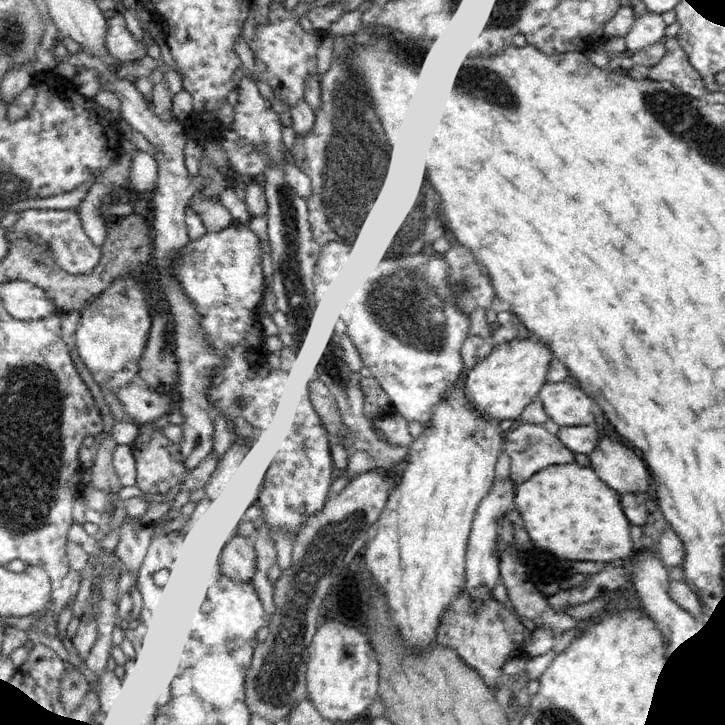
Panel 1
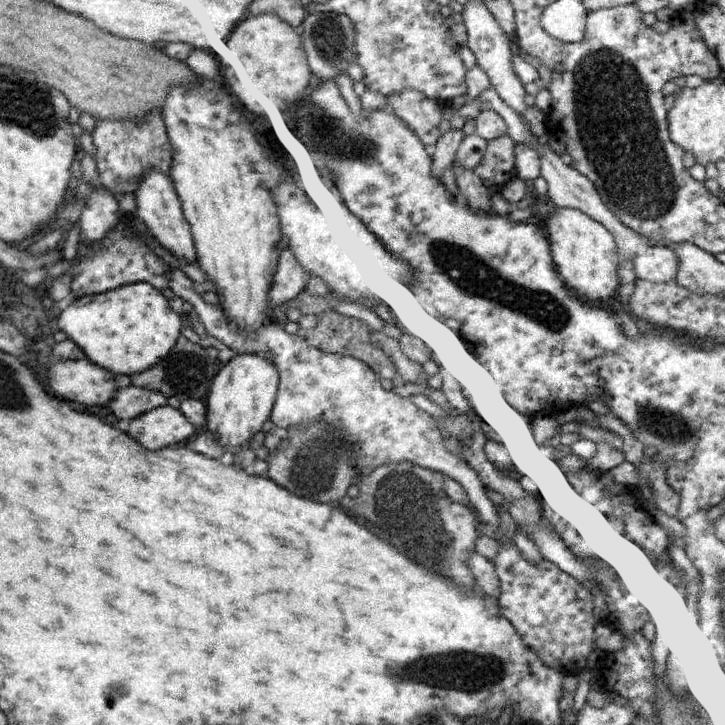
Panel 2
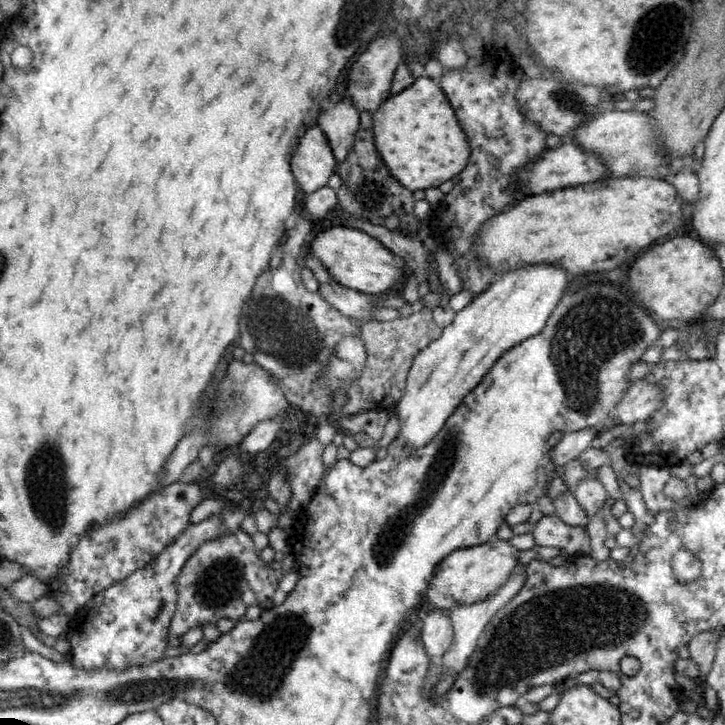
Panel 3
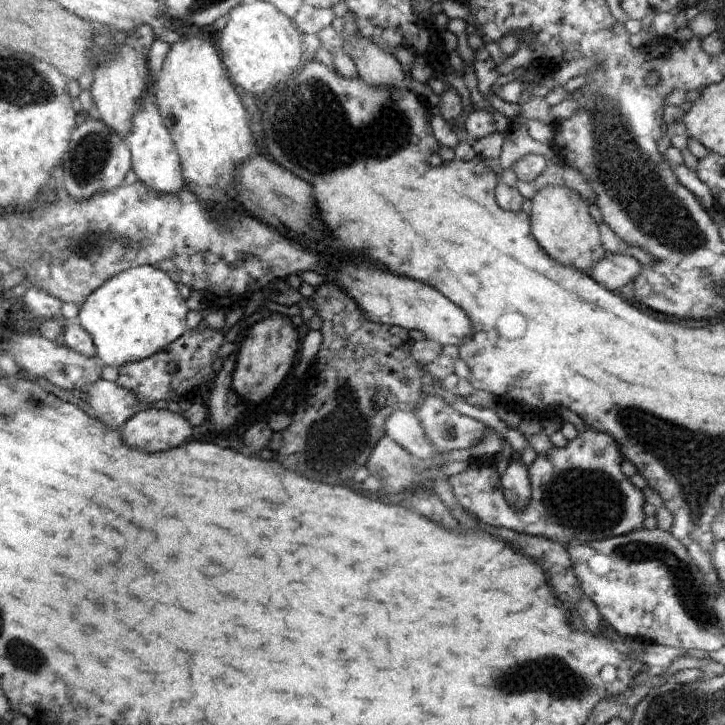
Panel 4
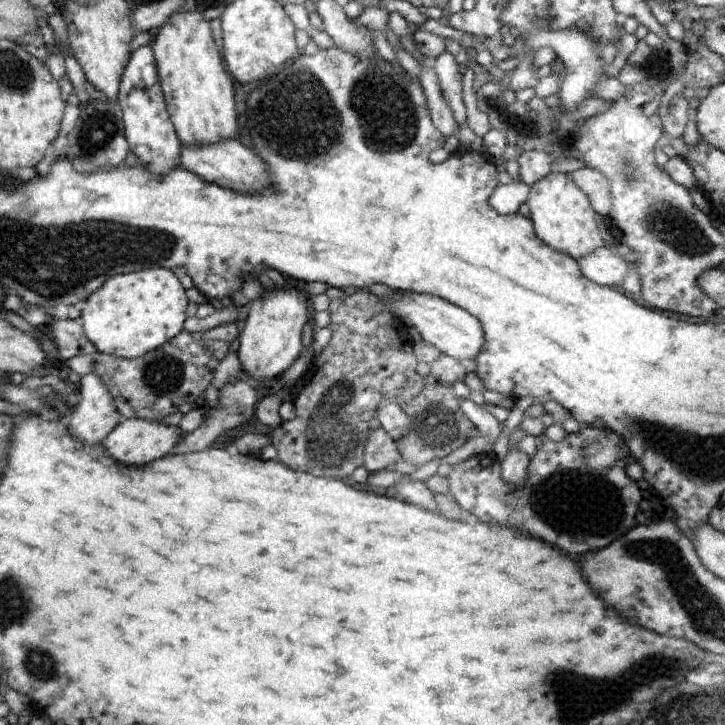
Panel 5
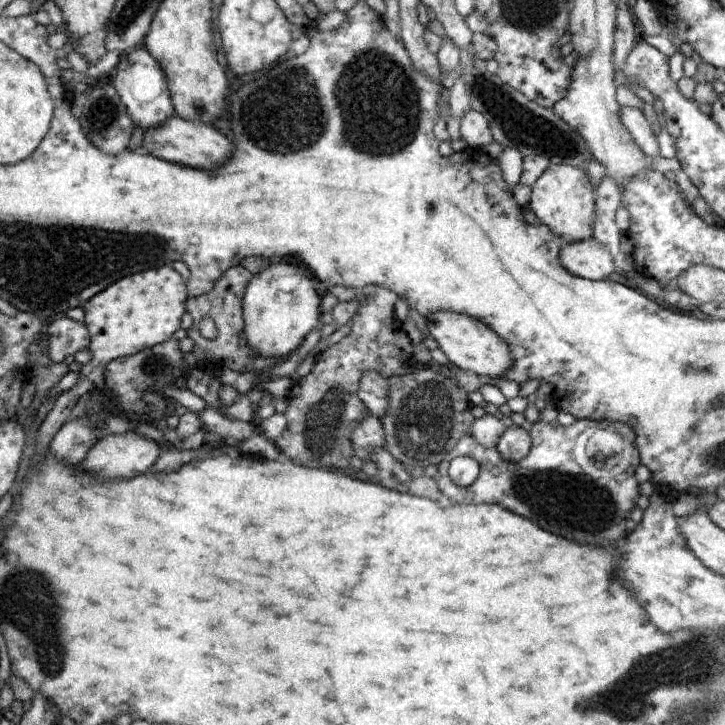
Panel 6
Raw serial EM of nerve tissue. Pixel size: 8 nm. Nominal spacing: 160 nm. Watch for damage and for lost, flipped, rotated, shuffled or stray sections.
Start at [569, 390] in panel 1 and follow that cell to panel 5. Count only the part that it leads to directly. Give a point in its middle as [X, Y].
[137, 442]

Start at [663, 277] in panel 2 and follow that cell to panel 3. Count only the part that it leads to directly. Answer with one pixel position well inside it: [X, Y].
[435, 634]

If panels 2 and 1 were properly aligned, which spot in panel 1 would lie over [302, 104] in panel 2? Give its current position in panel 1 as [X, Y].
[327, 630]

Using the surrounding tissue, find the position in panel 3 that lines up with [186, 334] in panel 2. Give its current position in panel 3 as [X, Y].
[407, 197]

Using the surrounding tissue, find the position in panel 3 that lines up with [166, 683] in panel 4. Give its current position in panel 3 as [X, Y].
[53, 148]

